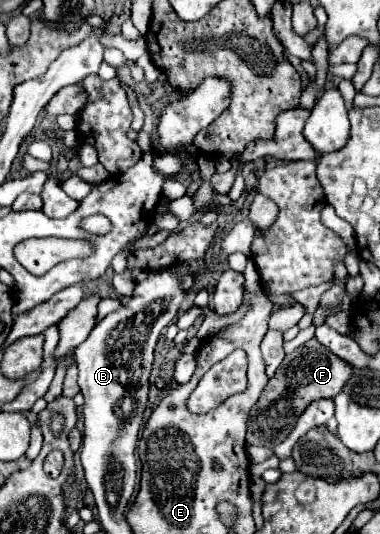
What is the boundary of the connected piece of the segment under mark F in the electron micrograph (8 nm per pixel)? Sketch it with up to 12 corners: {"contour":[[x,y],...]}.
{"contour":[[316,338],[284,358],[246,440],[278,446],[306,404],[334,398],[350,364]]}

